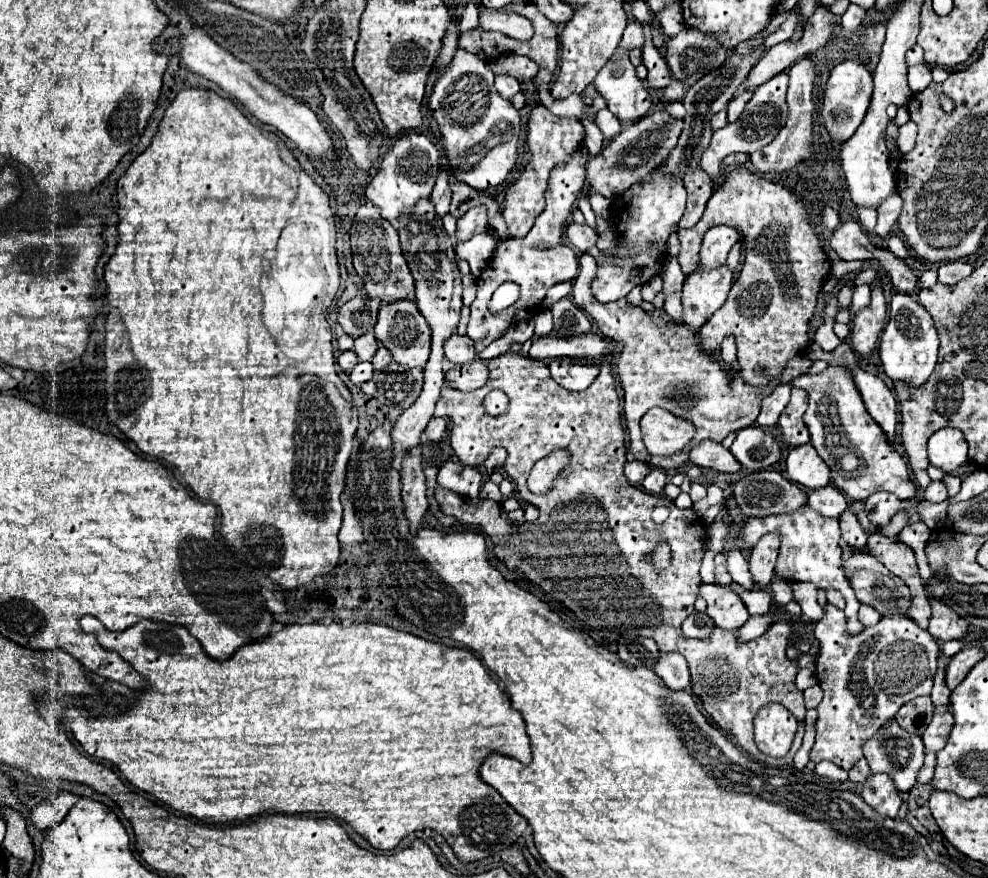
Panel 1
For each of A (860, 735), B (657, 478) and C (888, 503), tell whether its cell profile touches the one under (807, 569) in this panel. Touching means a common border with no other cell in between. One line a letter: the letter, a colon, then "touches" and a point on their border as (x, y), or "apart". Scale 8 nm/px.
A: touches (846, 626)
B: apart
C: apart

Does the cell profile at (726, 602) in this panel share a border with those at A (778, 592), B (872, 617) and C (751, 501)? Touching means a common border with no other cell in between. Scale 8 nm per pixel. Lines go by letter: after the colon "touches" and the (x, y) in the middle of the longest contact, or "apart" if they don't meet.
A: apart
B: apart
C: apart

